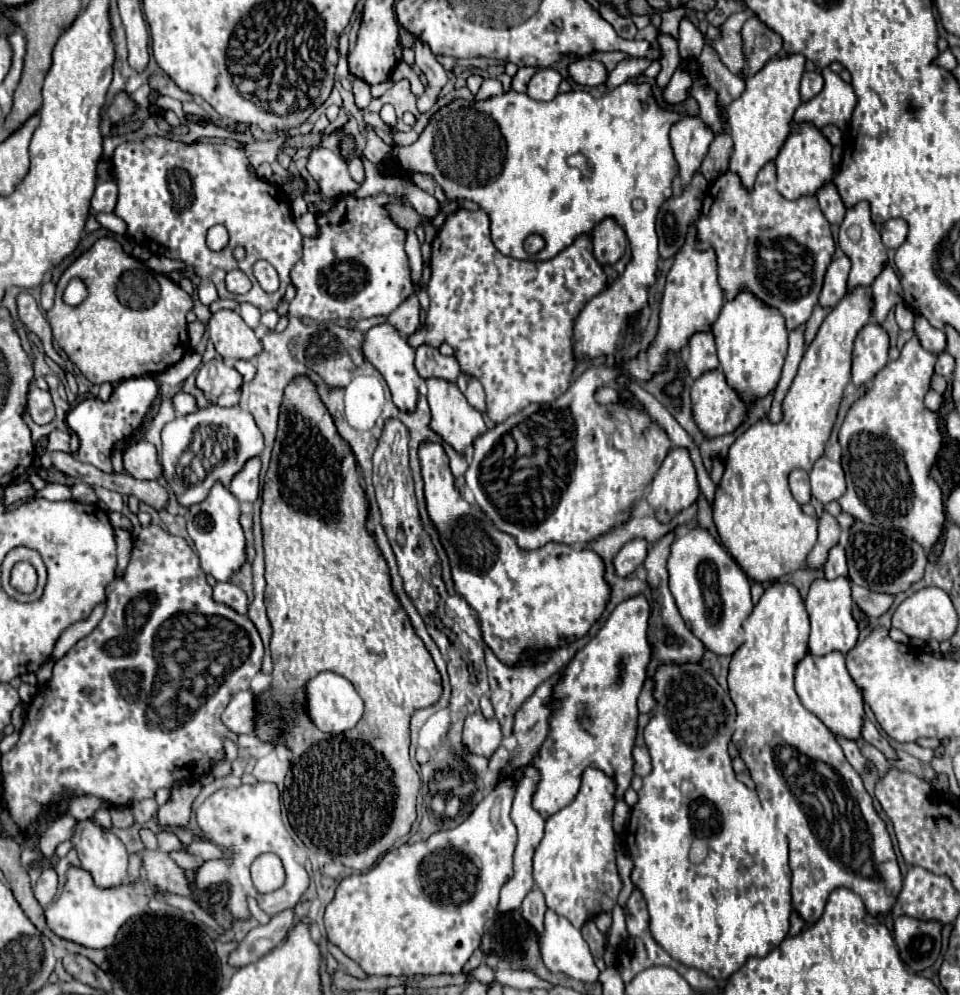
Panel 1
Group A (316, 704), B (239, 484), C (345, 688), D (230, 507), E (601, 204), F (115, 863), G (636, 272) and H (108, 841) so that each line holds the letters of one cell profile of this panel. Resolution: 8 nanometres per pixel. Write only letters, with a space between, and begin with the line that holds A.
A C
B
D
E G
F H

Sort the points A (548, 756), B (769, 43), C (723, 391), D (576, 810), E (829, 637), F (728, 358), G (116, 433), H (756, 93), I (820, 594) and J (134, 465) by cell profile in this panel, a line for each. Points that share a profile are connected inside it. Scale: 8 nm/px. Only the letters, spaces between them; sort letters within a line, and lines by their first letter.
A
B
C
D
E I
F
G
H
J

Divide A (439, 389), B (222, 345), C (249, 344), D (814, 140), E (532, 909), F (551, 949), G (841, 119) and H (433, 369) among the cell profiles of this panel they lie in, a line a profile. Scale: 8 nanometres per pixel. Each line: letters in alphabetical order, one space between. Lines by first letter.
A
B C
D
E
F
G
H

